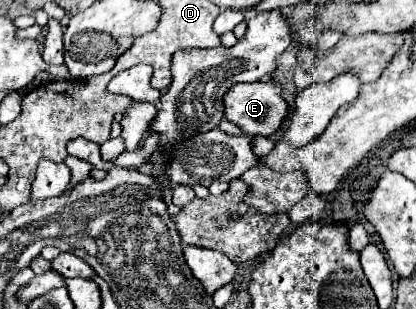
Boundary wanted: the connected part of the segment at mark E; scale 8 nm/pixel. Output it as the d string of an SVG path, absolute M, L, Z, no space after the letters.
M273 79L255 81L255 83L237 83L225 93L225 119L235 123L243 133L255 135L273 135L279 127L283 117L287 115L287 103L281 97L281 85Z

